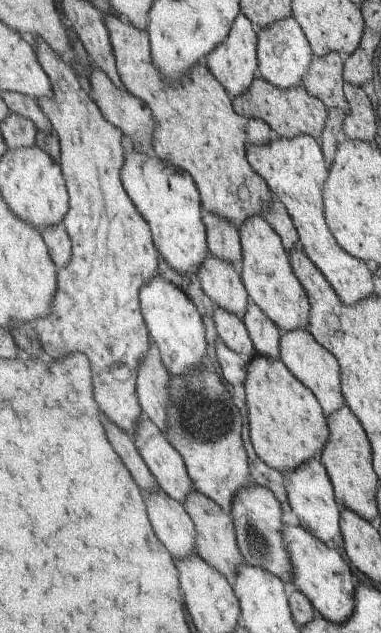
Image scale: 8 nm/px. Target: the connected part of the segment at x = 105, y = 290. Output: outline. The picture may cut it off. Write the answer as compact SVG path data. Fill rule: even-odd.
M42 37L35 44L39 63L51 77L52 97L38 99L44 113L51 119L61 141L60 163L67 179L71 206L64 219L73 243L73 258L59 270L59 280L53 308L48 317L38 318L34 328L41 338L42 348L50 349L54 357L73 352L84 352L92 362L93 386L101 411L134 436L137 423L142 419L143 409L137 394L137 379L143 357L151 345L151 336L143 316L140 292L143 285L159 273L161 262L153 231L148 220L140 213L135 201L124 187L121 173L125 164L123 129L111 122L80 85L72 64L66 63Z

